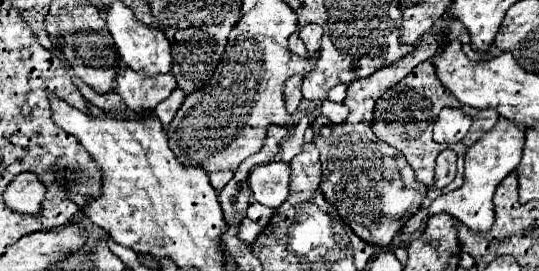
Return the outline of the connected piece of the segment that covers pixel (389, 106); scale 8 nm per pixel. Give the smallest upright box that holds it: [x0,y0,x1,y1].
[372,60,462,188]

